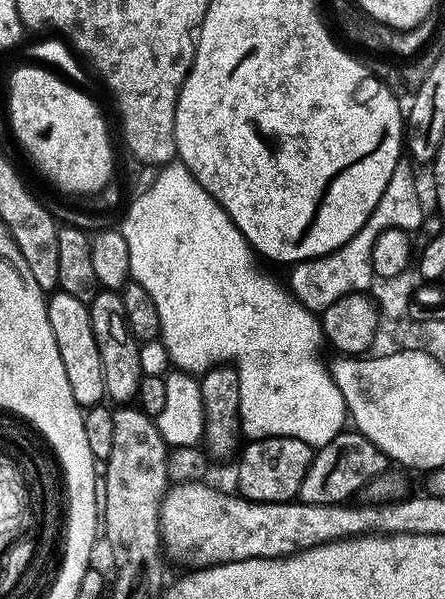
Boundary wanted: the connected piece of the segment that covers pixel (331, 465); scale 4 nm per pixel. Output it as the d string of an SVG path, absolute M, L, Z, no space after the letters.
M343 430L330 444L317 449L314 460L308 466L308 474L304 474L304 482L300 482L297 499L303 504L344 504L353 501L358 491L365 489L377 476L387 471L388 459L372 441L357 430Z

